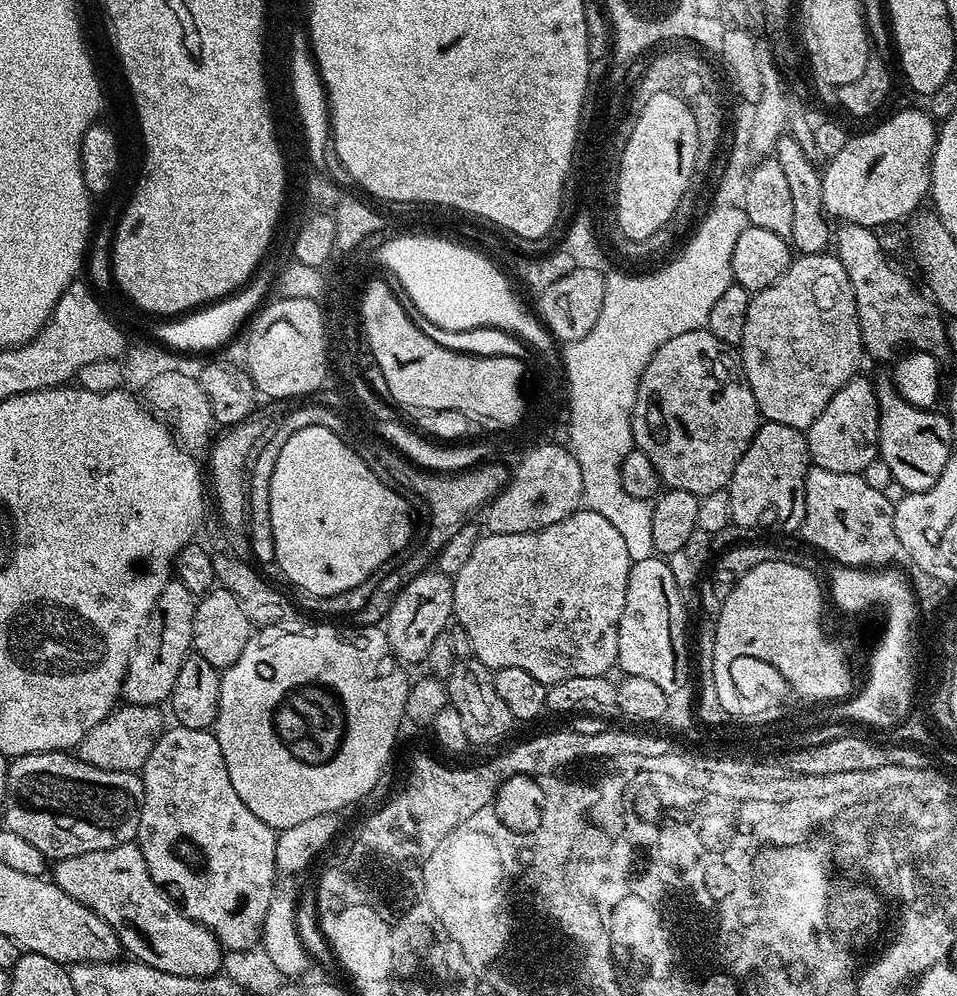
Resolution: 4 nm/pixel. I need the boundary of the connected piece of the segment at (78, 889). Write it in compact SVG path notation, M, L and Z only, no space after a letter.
M135 843L119 844L117 848L111 848L105 852L91 852L90 854L82 854L81 856L71 856L65 860L55 861L53 872L50 872L51 879L61 888L66 894L70 894L70 898L74 898L78 902L82 902L90 910L94 910L94 914L98 914L104 921L116 929L116 935L123 940L122 948L125 953L129 952L133 961L150 966L154 970L162 970L166 974L174 974L175 976L214 976L221 971L220 968L220 952L222 953L222 945L216 936L213 935L208 928L204 928L198 922L194 922L184 913L183 908L165 889L154 882L154 878L150 878L150 870L146 866L144 856L141 854L139 847Z

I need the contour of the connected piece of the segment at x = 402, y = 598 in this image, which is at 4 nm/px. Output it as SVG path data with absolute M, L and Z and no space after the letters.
M439 570L413 575L412 581L396 595L396 601L390 606L390 614L386 621L386 635L392 652L397 660L411 666L427 661L428 651L434 645L434 638L449 627L453 619L452 610L453 577L444 575Z

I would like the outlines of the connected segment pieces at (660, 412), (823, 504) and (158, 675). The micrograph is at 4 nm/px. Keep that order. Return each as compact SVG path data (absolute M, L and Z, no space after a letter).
M697 326L689 332L678 334L674 338L667 340L665 344L660 345L660 349L650 358L646 370L640 376L636 405L632 407L632 443L635 447L641 448L650 460L654 462L654 466L660 475L661 485L668 488L690 490L690 494L699 497L706 494L714 494L714 490L727 488L728 483L732 481L732 475L742 458L742 454L748 449L752 439L756 437L756 432L762 423L760 407L756 405L756 399L750 390L748 380L744 377L744 369L739 359L733 353L731 356L727 351L731 352L726 347L724 341L719 340L717 336L708 331L707 327Z
M809 467L808 477L804 479L804 523L802 533L808 544L813 544L820 552L836 559L837 565L852 565L854 568L879 569L888 566L901 551L900 543L894 534L892 522L893 505L885 493L866 486L863 475L851 472L838 474L834 470Z
M179 578L169 579L162 594L158 594L154 610L150 610L146 622L140 627L142 643L128 659L124 683L120 686L124 704L160 706L163 705L163 700L165 703L171 697L178 670L182 670L182 662L193 651L192 635L197 603L197 593L187 588Z

